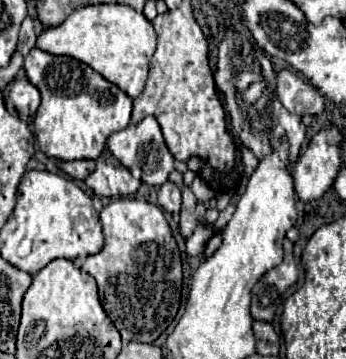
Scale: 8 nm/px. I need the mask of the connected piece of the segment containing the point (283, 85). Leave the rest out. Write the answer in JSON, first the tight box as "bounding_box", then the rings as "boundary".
{"bounding_box":[277,69,325,115],"boundary":[[[289,69],[277,73],[277,95],[283,107],[295,115],[319,115],[325,105],[325,97]]]}

